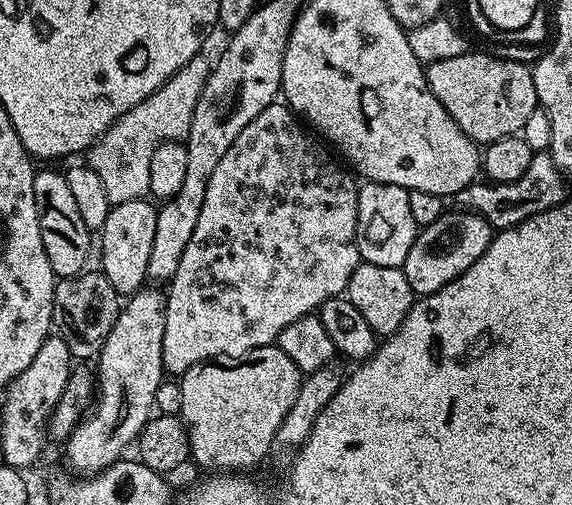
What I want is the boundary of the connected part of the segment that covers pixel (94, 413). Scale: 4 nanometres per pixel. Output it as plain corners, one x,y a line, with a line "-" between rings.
143,288
129,295
121,303
116,324
112,324
112,332
108,332
108,340
104,340
102,350
96,355
96,393
92,409
83,417
69,438
65,439
66,462
69,469
78,476
98,474
113,466
123,457
126,449
133,447
138,440
138,433
144,424
155,413
154,401
156,388
164,381
162,368
162,349
164,348
164,320
166,319
166,295
160,289

